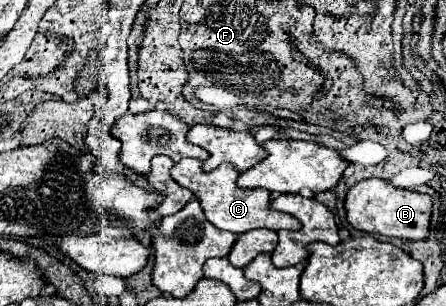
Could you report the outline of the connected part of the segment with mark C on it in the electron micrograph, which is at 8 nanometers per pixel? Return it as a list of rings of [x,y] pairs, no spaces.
[[[181,159],[179,163],[173,165],[171,177],[179,185],[193,191],[193,195],[201,201],[205,217],[217,229],[225,229],[225,231],[239,235],[239,233],[245,233],[245,231],[251,231],[251,229],[257,229],[257,227],[265,227],[265,229],[271,229],[271,231],[281,231],[281,229],[297,231],[301,227],[301,223],[295,217],[269,209],[271,193],[267,189],[241,189],[241,187],[237,187],[239,173],[229,163],[223,163],[223,167],[211,171],[211,173],[203,173],[201,161]]]

